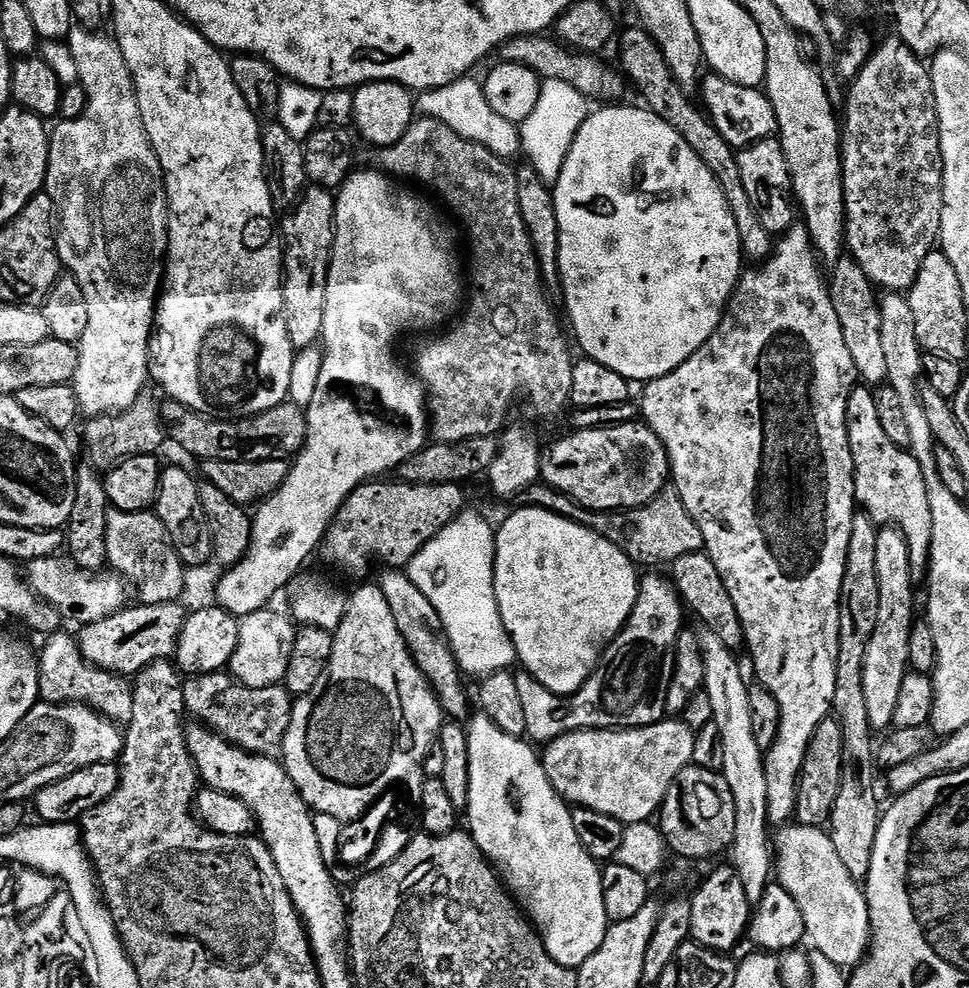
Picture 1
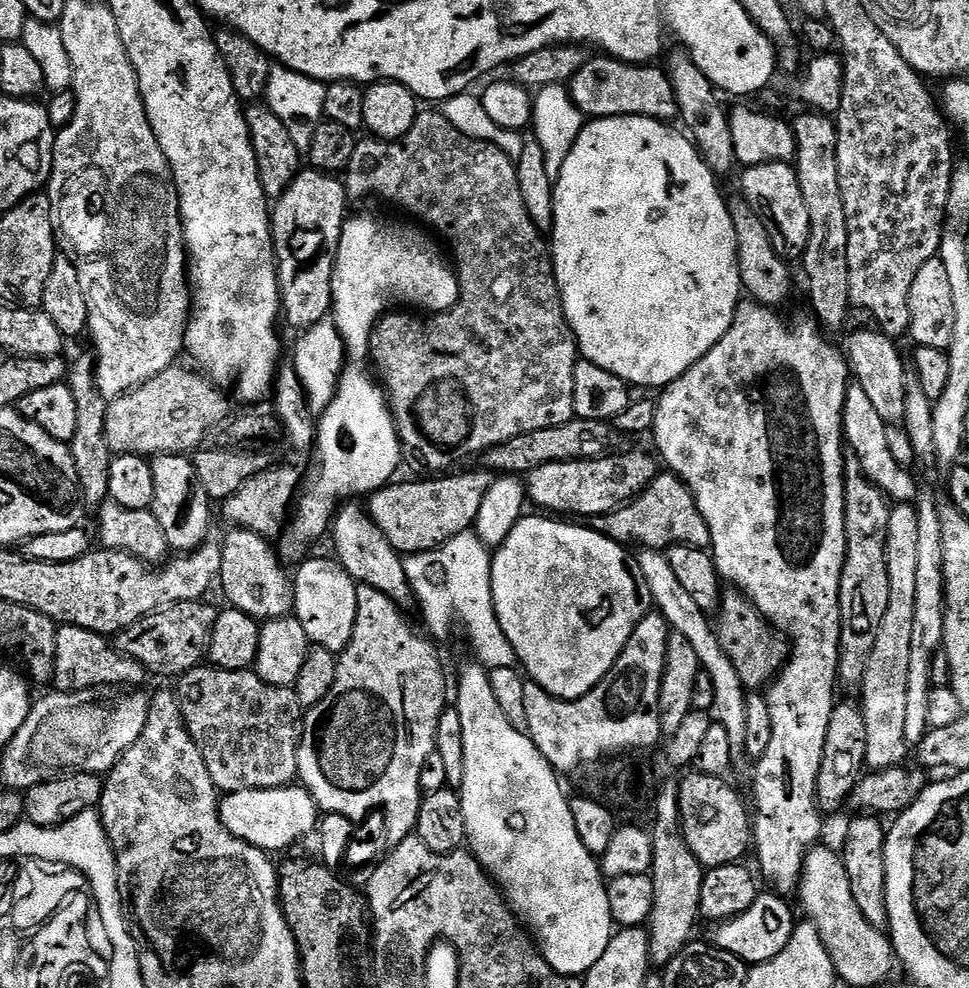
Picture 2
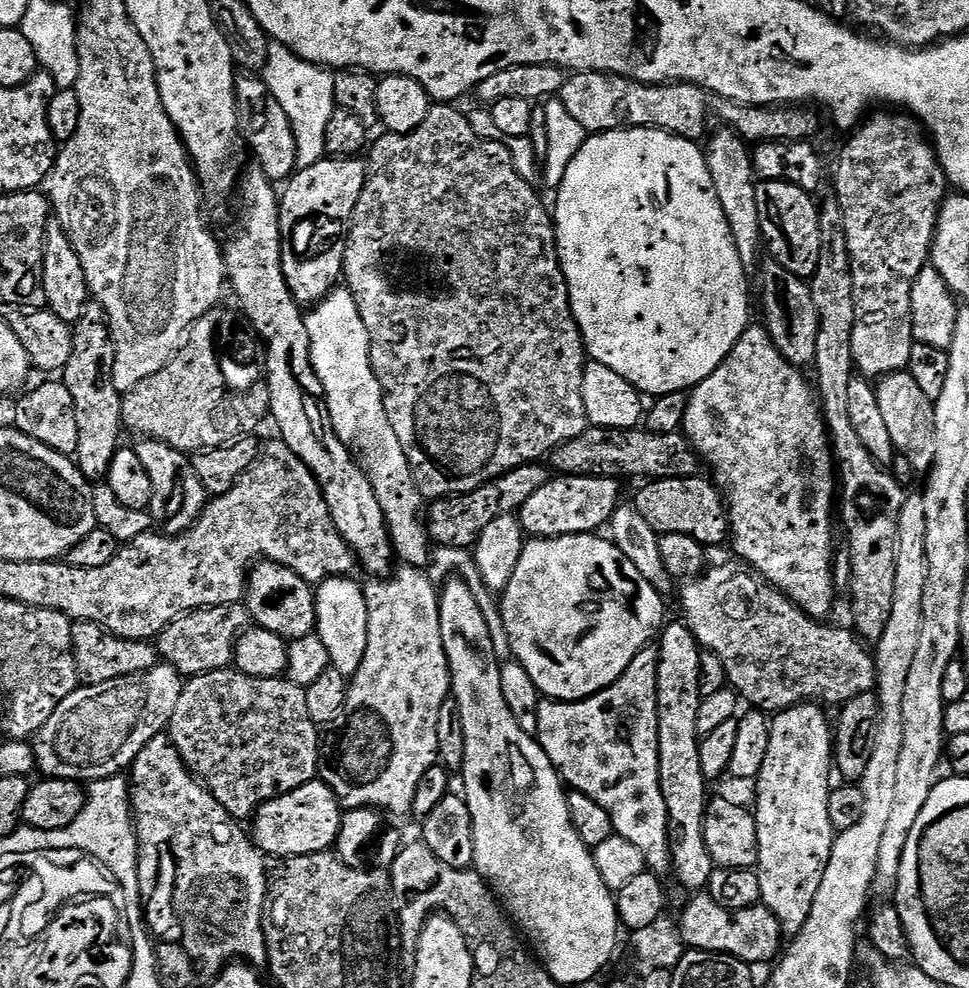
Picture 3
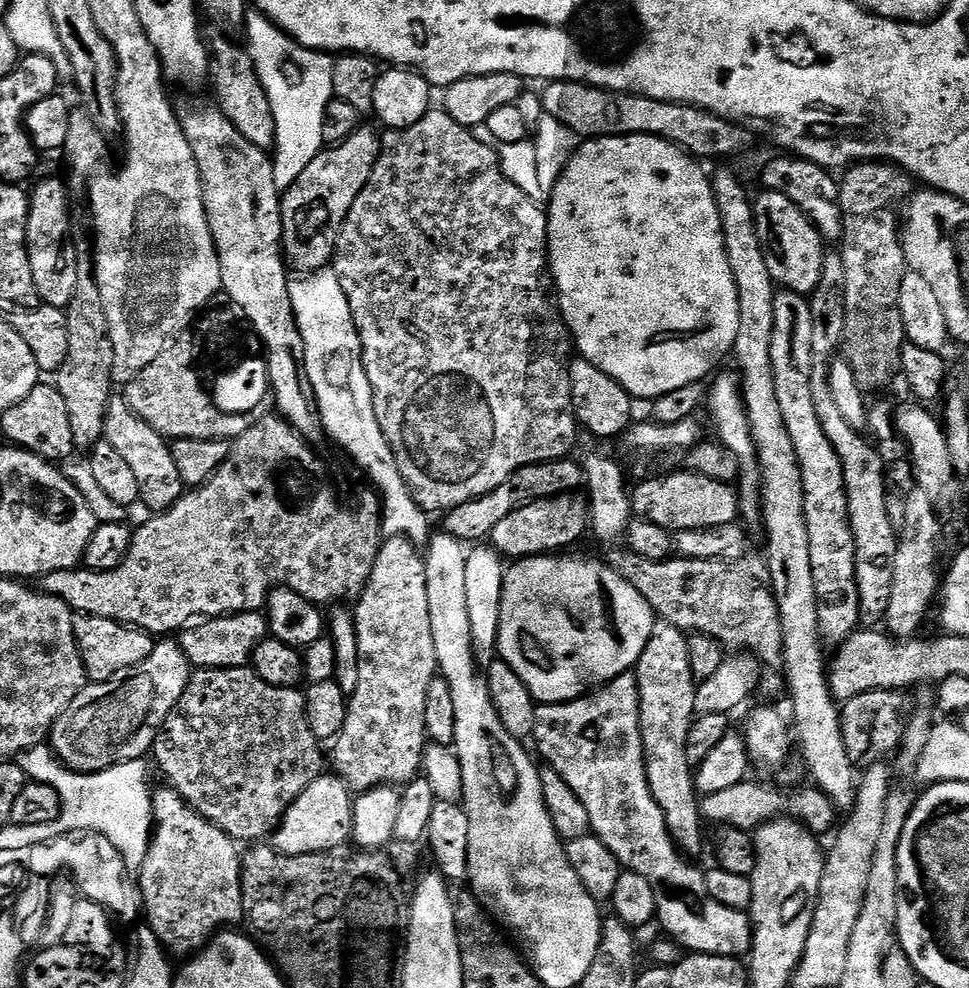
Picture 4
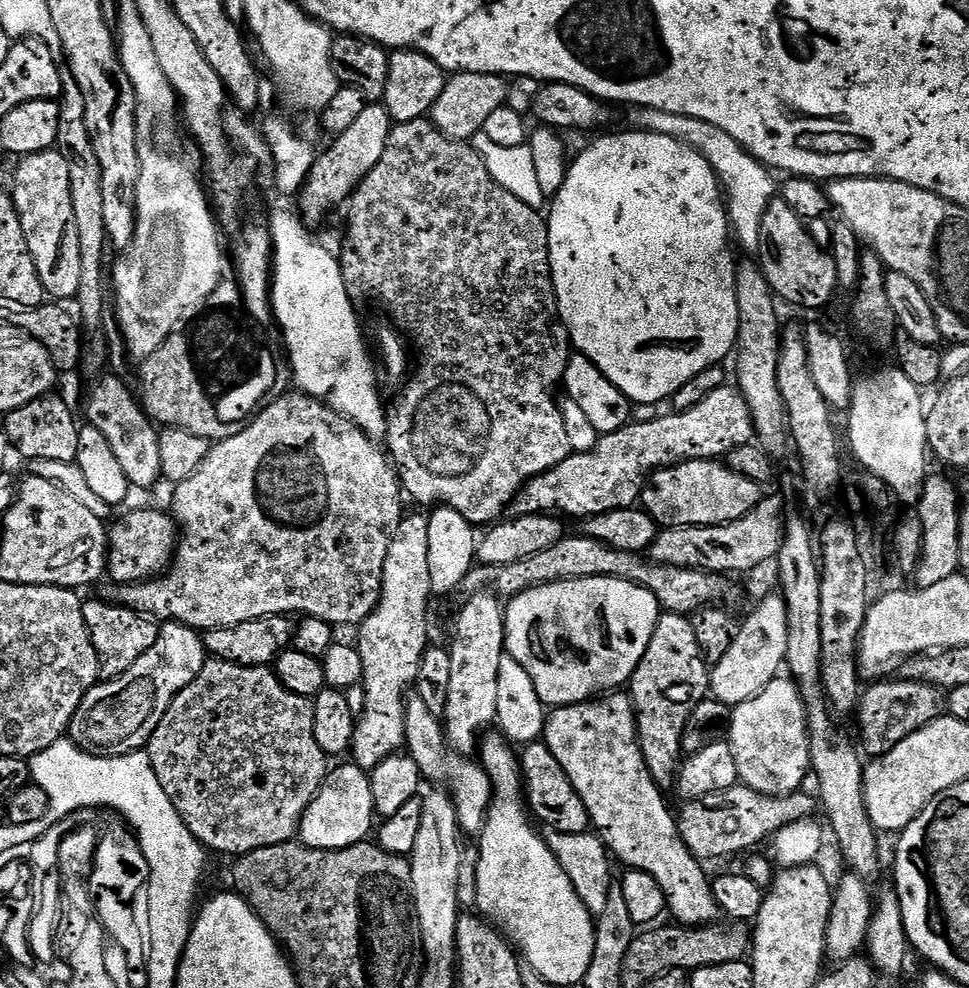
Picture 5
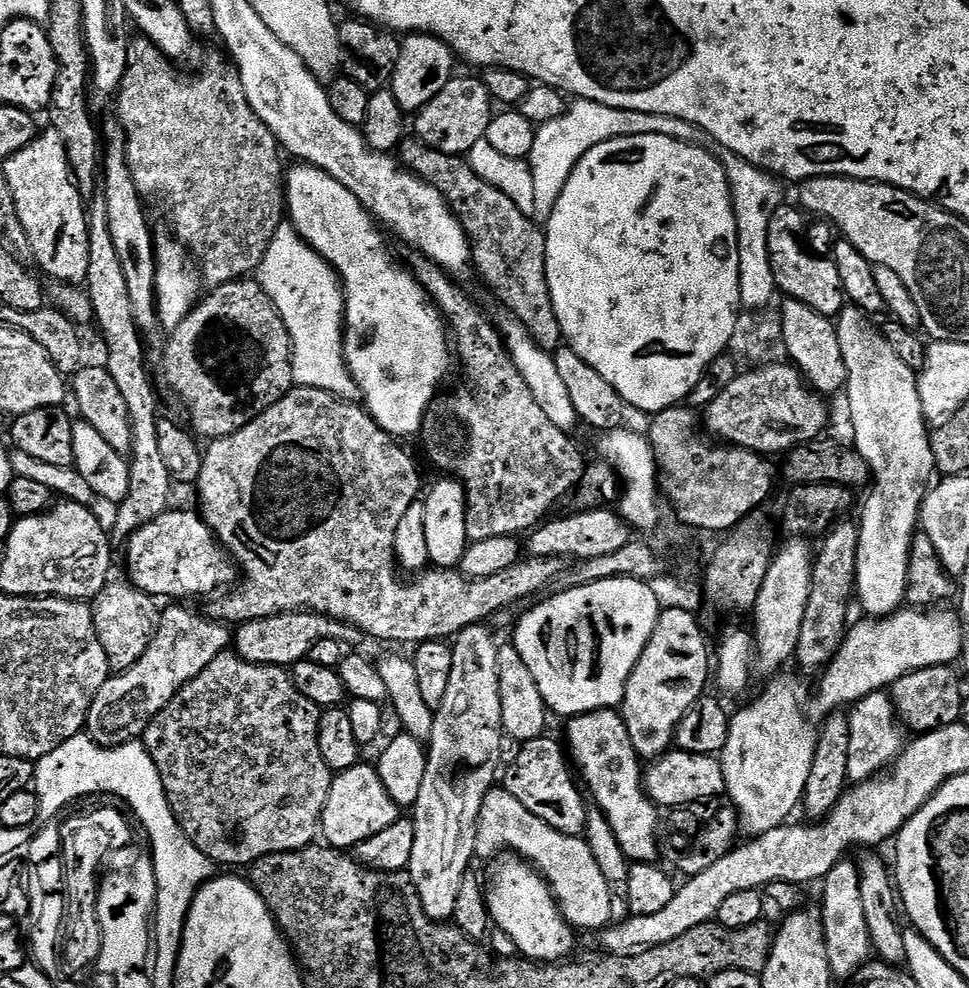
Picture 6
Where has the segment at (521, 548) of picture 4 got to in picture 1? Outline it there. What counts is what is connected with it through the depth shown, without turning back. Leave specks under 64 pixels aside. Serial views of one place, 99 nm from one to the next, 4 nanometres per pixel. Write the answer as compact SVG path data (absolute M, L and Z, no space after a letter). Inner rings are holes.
M633 422L613 428L582 428L571 431L570 434L558 441L549 452L547 449L540 461L543 483L555 492L569 496L574 503L581 504L583 508L607 514L648 504L659 492L665 491L670 480L668 451L658 434L654 434L654 430L647 424Z

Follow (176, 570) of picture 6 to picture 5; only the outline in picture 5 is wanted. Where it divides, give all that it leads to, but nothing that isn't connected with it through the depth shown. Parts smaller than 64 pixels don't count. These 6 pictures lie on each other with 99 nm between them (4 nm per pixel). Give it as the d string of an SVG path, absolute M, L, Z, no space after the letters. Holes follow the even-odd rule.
M140 508L137 512L128 512L116 525L111 525L107 533L106 576L113 585L138 584L142 580L151 580L161 575L171 565L175 547L178 543L178 526L167 511L159 512L156 508Z

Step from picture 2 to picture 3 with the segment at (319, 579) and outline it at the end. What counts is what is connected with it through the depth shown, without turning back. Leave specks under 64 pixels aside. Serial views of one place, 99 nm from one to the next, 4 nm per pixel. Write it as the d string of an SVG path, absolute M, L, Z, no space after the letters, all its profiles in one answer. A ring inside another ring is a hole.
M332 577L317 585L313 595L314 632L327 650L329 665L341 677L350 678L357 672L365 654L366 608L363 587L354 584L349 577Z

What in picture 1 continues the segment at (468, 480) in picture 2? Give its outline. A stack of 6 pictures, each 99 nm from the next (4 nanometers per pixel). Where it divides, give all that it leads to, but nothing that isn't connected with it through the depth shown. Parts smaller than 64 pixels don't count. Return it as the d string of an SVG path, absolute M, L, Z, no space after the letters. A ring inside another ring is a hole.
M365 482L355 488L346 502L336 512L332 524L322 541L322 552L340 572L353 576L356 582L363 581L372 568L372 563L380 559L384 566L392 570L403 569L420 553L420 547L434 538L451 520L465 511L465 489L458 484L439 484L438 486L418 486L417 484L380 484L384 482Z

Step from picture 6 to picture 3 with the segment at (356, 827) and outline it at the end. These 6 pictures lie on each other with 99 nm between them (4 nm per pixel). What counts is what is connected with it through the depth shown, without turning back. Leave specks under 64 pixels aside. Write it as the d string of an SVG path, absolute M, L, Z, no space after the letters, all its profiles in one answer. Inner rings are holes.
M314 778L310 783L304 783L302 786L296 787L294 791L276 796L274 799L260 805L258 809L260 837L255 837L254 842L263 855L269 857L272 855L279 859L327 851L335 843L336 836L340 831L341 815L342 808L336 796L329 787L326 787L322 780Z

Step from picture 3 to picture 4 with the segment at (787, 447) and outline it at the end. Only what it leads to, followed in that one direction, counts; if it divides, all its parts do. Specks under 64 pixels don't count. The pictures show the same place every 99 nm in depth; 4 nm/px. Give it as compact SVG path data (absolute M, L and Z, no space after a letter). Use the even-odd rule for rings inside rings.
M721 371L711 381L706 401L706 412L712 415L712 424L716 427L715 439L730 449L742 462L742 471L738 477L738 495L743 515L745 517L752 516L755 512L757 515L762 508L762 475L758 467L756 443L752 439L752 426L748 421L748 411L744 408L741 381L733 373L732 377L730 373L723 372Z

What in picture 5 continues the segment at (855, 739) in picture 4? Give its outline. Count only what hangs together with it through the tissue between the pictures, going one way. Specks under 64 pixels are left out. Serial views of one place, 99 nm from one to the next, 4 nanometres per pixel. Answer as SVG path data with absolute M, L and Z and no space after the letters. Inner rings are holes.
M885 679L876 682L873 688L865 687L859 699L858 717L860 716L859 747L868 758L885 756L902 738L914 734L922 726L937 720L942 715L946 696L934 684L919 684L917 680Z

